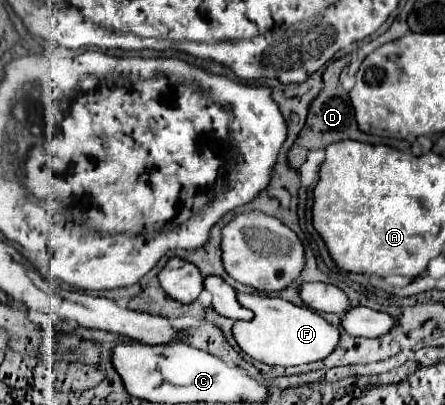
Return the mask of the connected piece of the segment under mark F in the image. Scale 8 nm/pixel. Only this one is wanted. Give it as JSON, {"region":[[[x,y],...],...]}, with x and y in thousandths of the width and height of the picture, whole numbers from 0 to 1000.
{"region":[[[533,721],[537,751],[569,765],[573,785],[560,795],[528,795],[524,830],[542,864],[604,904],[676,904],[735,884],[762,844],[762,815],[721,785],[712,770],[685,756],[663,756],[631,736],[582,731],[582,726],[542,726]]]}

